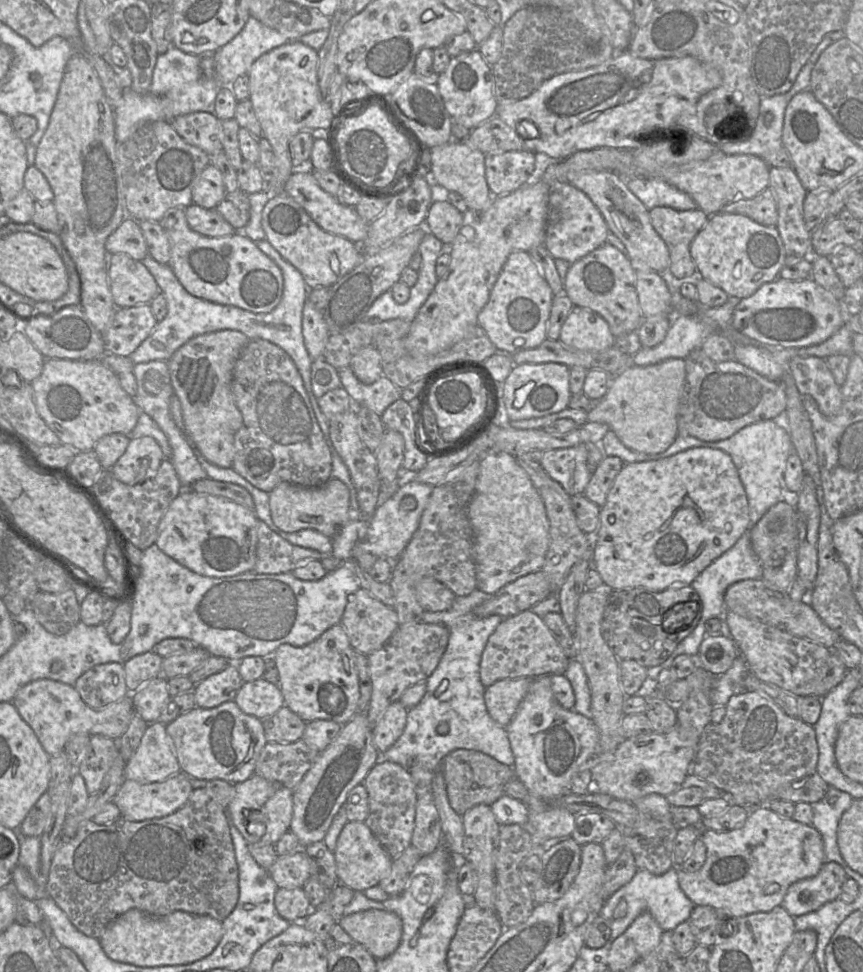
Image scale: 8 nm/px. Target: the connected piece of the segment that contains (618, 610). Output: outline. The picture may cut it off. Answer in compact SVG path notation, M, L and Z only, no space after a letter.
M690 584L670 586L664 590L653 591L640 586L635 588L613 589L608 592L601 633L619 660L635 660L649 668L663 663L686 638L693 628L687 626L676 632L666 632L662 627L663 615L679 602L696 601L700 605L700 596Z

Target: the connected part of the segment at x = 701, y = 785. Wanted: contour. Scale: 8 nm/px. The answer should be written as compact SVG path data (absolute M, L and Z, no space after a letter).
M689 773L681 786L665 798L671 806L697 807L708 799L722 798L726 792Z

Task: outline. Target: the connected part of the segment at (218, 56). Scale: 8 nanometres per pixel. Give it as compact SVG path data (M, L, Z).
M250 16L243 29L230 42L213 53L218 81L222 86L230 86L238 77L248 75L251 65L261 55L289 41L282 33Z

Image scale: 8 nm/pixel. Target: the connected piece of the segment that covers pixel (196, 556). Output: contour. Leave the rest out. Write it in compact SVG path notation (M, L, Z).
M183 489L158 525L156 544L166 555L197 574L235 576L253 571L258 520L254 510L228 498Z

